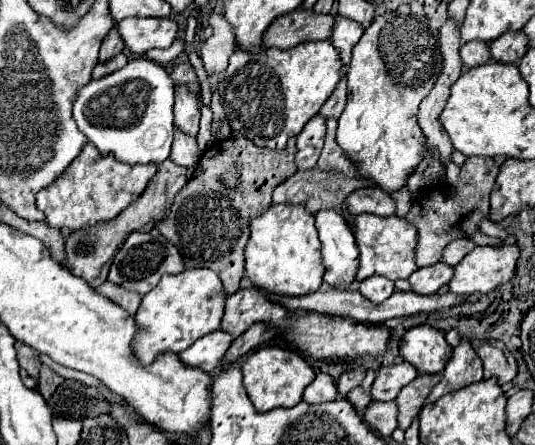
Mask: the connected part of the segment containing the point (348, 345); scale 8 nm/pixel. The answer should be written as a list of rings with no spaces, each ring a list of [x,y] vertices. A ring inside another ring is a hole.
[[[252,286],[246,290],[238,290],[236,294],[226,298],[226,312],[224,312],[220,330],[228,332],[236,340],[232,342],[232,346],[228,348],[224,356],[224,364],[234,364],[242,356],[246,356],[250,350],[272,340],[276,336],[276,330],[270,330],[268,326],[276,328],[288,346],[292,346],[294,350],[318,362],[350,362],[358,358],[384,356],[388,350],[390,336],[392,336],[392,330],[386,326],[366,326],[350,318],[322,316],[318,312],[304,312],[304,310],[292,312],[278,302],[266,300],[266,294]],[[256,322],[262,322],[262,324],[256,324]]]

